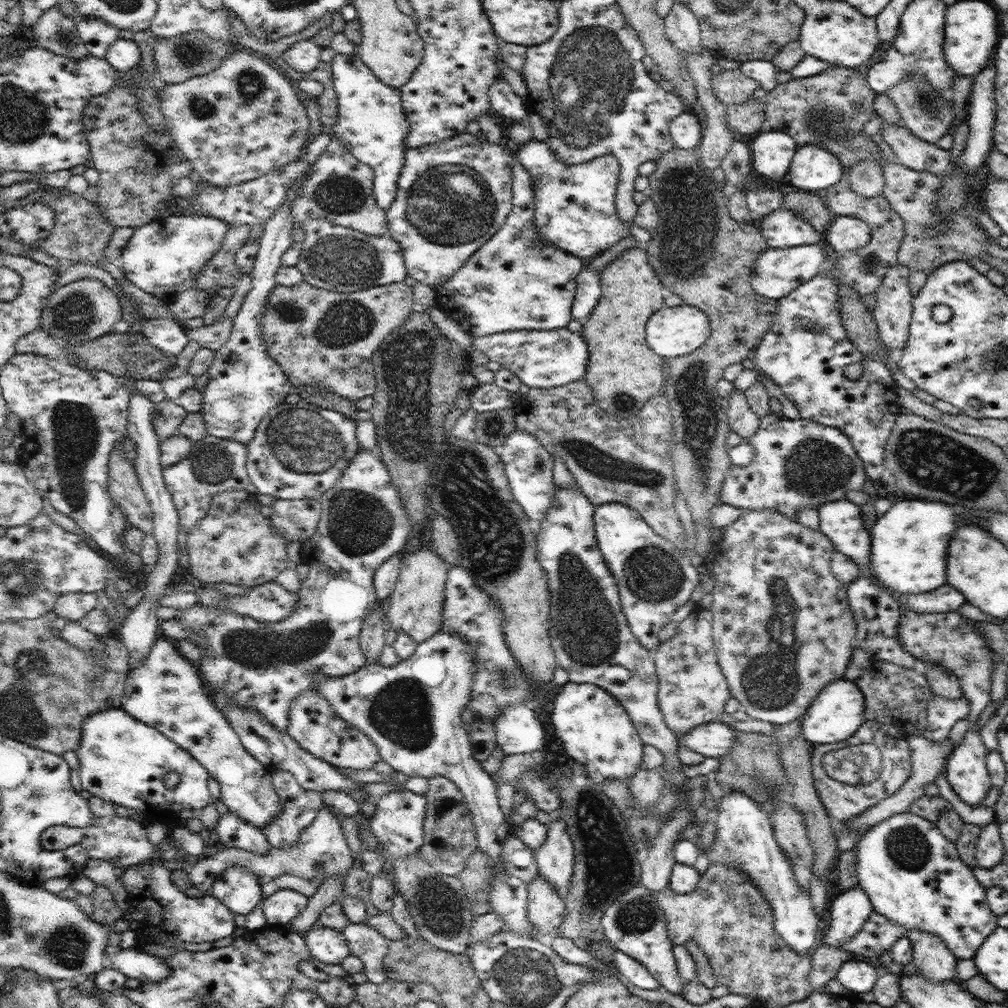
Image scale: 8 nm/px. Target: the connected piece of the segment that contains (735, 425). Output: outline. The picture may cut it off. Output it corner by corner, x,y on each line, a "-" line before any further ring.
734,388
725,406
728,426
745,440
754,436
760,424
760,417
754,414
742,390

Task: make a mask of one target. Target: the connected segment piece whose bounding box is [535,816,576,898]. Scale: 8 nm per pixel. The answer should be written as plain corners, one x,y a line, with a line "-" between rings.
554,816
552,823
547,826
546,843
535,852
535,858
540,876
544,876
564,898
573,875
576,856
562,818

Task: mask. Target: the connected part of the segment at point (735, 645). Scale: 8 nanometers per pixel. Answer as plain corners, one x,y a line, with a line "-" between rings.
763,508
745,510
732,525
724,528
722,539
713,546
714,549
709,552
709,556
704,557
704,564
708,567
709,573
717,580
711,591
713,596
712,640
720,668
731,690
731,696
741,703
742,710
749,718
766,721
773,725
794,722
799,717
803,717
824,686
836,679
844,678
854,652
857,628
848,604
847,586
838,580
830,569
832,554
835,551
834,543
820,529
808,528
792,517
782,515
770,508

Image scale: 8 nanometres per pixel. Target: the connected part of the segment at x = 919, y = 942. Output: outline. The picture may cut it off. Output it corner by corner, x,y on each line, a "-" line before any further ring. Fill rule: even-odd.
924,929
906,930
913,948
913,960
917,972
931,982
952,981
956,977
957,958
940,937

